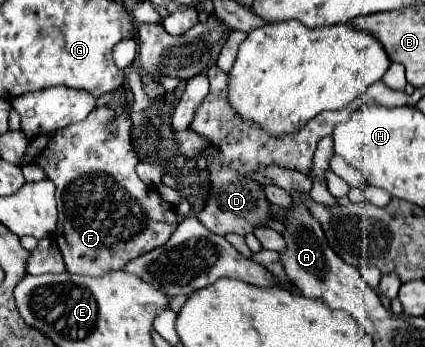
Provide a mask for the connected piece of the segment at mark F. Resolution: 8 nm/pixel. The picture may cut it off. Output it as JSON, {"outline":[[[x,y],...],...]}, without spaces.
{"outline":[[[126,88],[122,92],[124,102],[118,108],[116,138],[110,138],[106,132],[106,122],[116,116],[116,110],[102,106],[92,110],[86,120],[66,126],[56,134],[32,138],[24,158],[16,162],[16,166],[40,166],[46,178],[56,184],[58,226],[54,238],[70,274],[102,276],[118,270],[126,262],[164,246],[178,228],[174,206],[146,186],[134,170],[138,156],[130,138],[132,120],[124,110],[128,106]]]}

